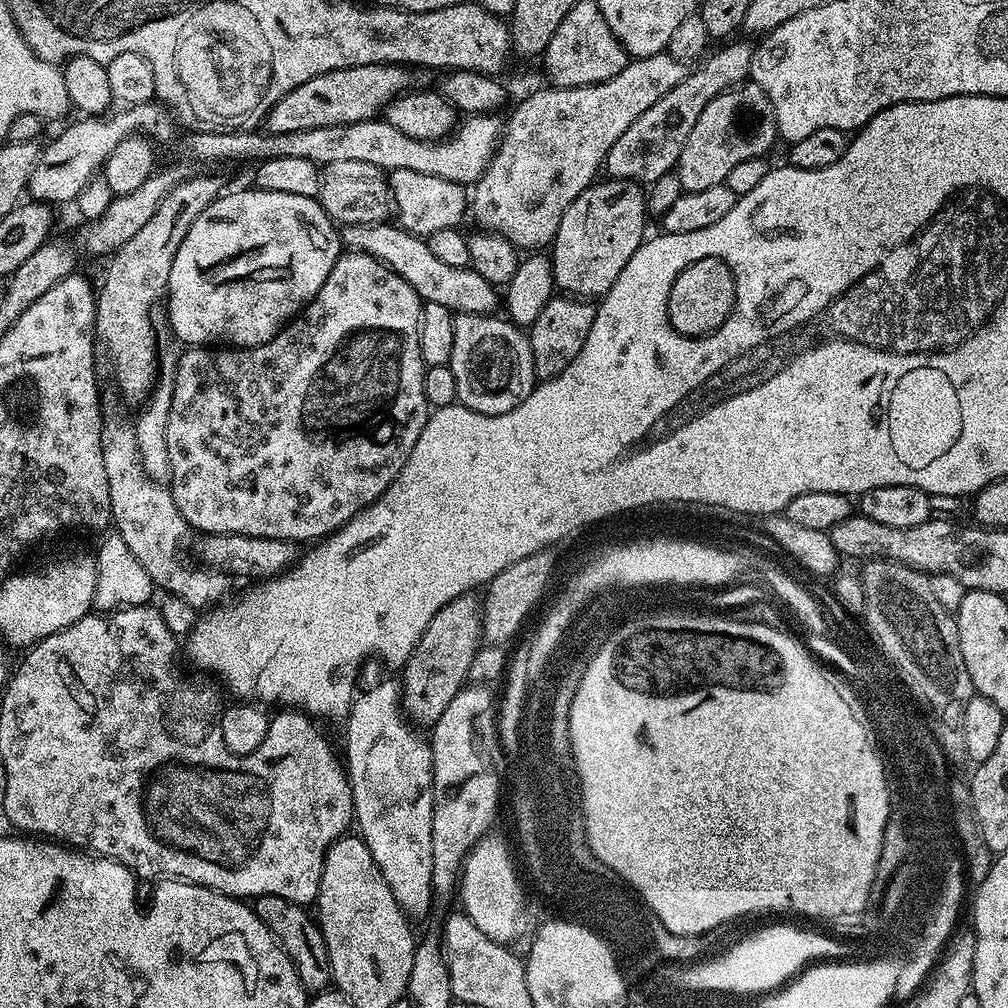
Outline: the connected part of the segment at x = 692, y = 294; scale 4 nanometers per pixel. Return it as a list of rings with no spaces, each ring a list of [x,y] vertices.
[[[717,257],[699,259],[675,279],[668,295],[668,320],[684,336],[708,335],[720,328],[735,302],[736,283],[730,268]]]

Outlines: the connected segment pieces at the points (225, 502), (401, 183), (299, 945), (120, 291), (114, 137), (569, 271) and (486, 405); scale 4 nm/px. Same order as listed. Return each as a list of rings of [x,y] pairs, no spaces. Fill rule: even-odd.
[[[351,250],[334,262],[330,278],[299,316],[292,317],[270,342],[253,348],[231,346],[192,346],[174,364],[174,386],[170,402],[170,418],[166,422],[166,454],[170,454],[170,491],[189,529],[200,534],[246,534],[254,538],[278,538],[301,542],[319,542],[341,528],[354,514],[374,503],[394,482],[402,470],[410,450],[418,442],[430,415],[430,406],[422,390],[425,363],[418,346],[420,295],[408,282],[394,274],[372,256]]]
[[[394,170],[387,173],[388,195],[394,209],[394,220],[399,227],[427,238],[438,230],[460,228],[470,208],[470,196],[465,185],[434,178],[434,174],[418,174],[418,170]]]
[[[274,894],[255,897],[254,911],[256,917],[272,931],[276,943],[284,949],[284,953],[290,958],[305,992],[315,994],[325,991],[332,979],[332,971],[324,935],[319,923],[314,919],[313,913],[305,905],[295,904],[286,898],[278,898]]]
[[[193,174],[188,180],[174,186],[160,202],[158,210],[142,225],[142,230],[130,238],[130,242],[113,252],[107,261],[108,269],[104,272],[104,281],[98,284],[96,297],[96,330],[95,335],[102,345],[102,352],[108,355],[108,364],[112,367],[112,376],[116,379],[116,388],[125,401],[140,406],[152,395],[158,383],[158,363],[156,364],[156,328],[152,325],[152,307],[165,299],[170,282],[170,266],[174,266],[174,254],[182,246],[188,228],[194,226],[194,218],[210,206],[225,191],[226,185],[220,176],[199,176]]]
[[[159,102],[133,104],[116,111],[102,116],[76,118],[76,121],[61,136],[56,136],[48,145],[46,143],[43,145],[36,169],[30,174],[28,183],[27,195],[33,201],[53,206],[71,205],[76,196],[82,194],[85,186],[97,179],[106,158],[110,158],[110,154],[122,142],[122,138],[133,135],[133,133],[153,134],[152,132],[156,132],[157,141],[158,139],[168,140],[172,136],[174,117]]]
[[[604,178],[593,182],[562,214],[550,245],[552,274],[561,293],[577,298],[602,298],[614,286],[630,254],[644,243],[646,192],[634,180]]]
[[[465,312],[452,317],[454,340],[447,365],[454,374],[457,401],[470,410],[487,416],[497,416],[506,414],[506,410],[514,410],[514,406],[521,404],[538,383],[534,370],[534,354],[525,329],[507,318],[499,320],[498,317],[496,314],[479,316]]]

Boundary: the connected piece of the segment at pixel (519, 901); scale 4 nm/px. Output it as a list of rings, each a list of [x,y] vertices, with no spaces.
[[[489,834],[477,841],[464,860],[460,871],[458,899],[459,907],[486,934],[499,944],[507,945],[520,932],[520,919],[524,916],[524,892],[512,865],[508,848],[495,834]]]

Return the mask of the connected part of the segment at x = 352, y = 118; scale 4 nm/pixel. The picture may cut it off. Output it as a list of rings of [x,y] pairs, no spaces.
[[[367,64],[334,70],[302,82],[290,94],[286,94],[270,109],[266,117],[267,131],[288,134],[298,130],[314,130],[318,126],[353,124],[363,120],[375,120],[396,96],[413,87],[407,67],[398,64]]]

